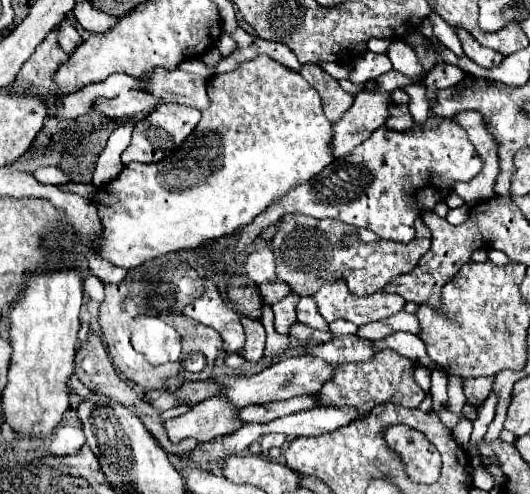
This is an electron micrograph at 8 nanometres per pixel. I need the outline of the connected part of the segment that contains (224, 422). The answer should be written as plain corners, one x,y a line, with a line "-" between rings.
210,396
204,402
192,406
192,410
184,416
166,420
166,432
172,442
180,442
182,438
198,438
200,442
210,442
222,436
228,436
230,432
238,430
242,426
242,420
238,420
236,408
230,408
222,396

